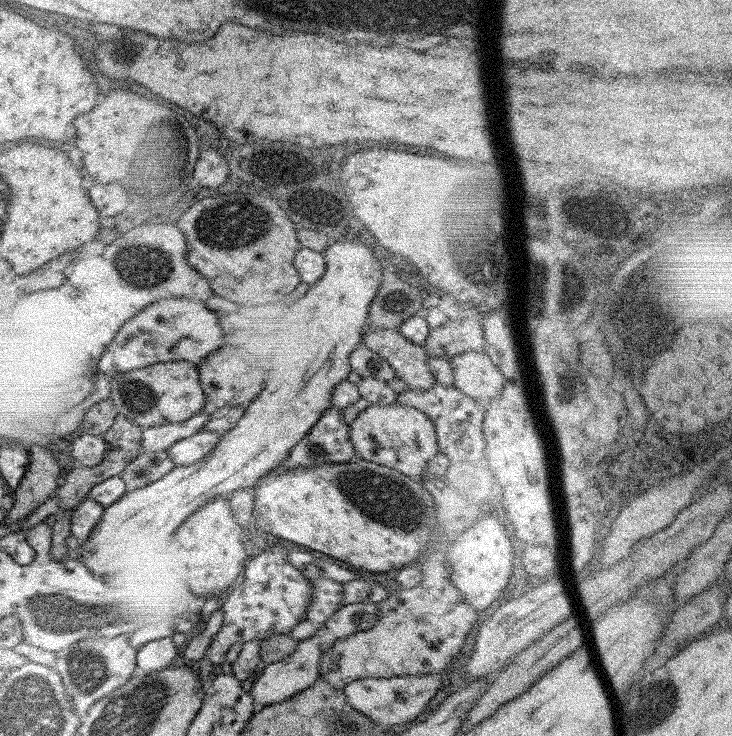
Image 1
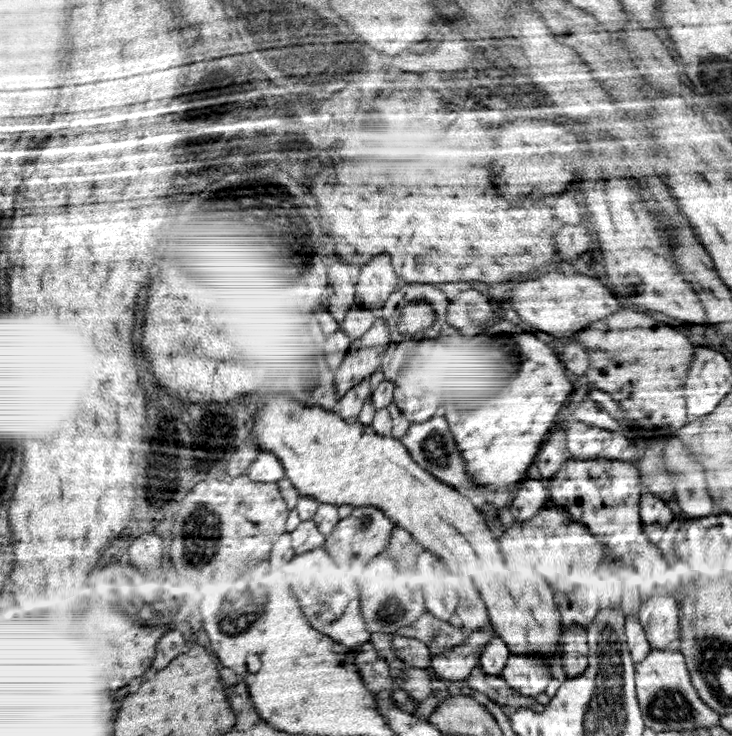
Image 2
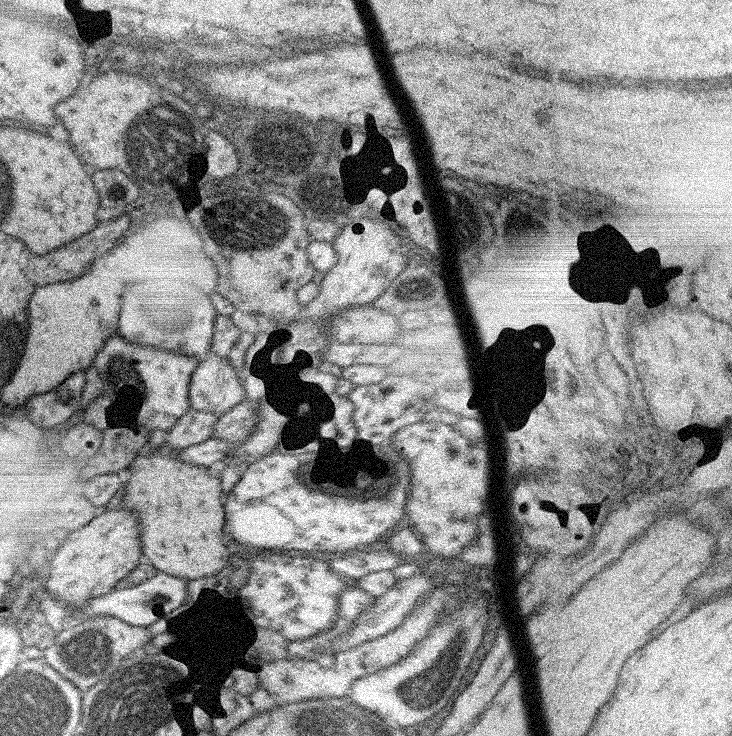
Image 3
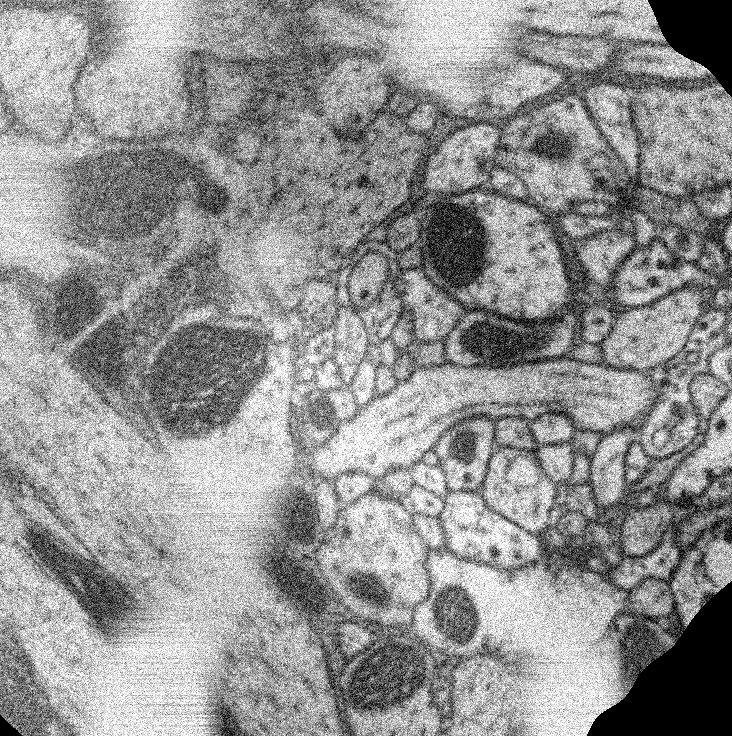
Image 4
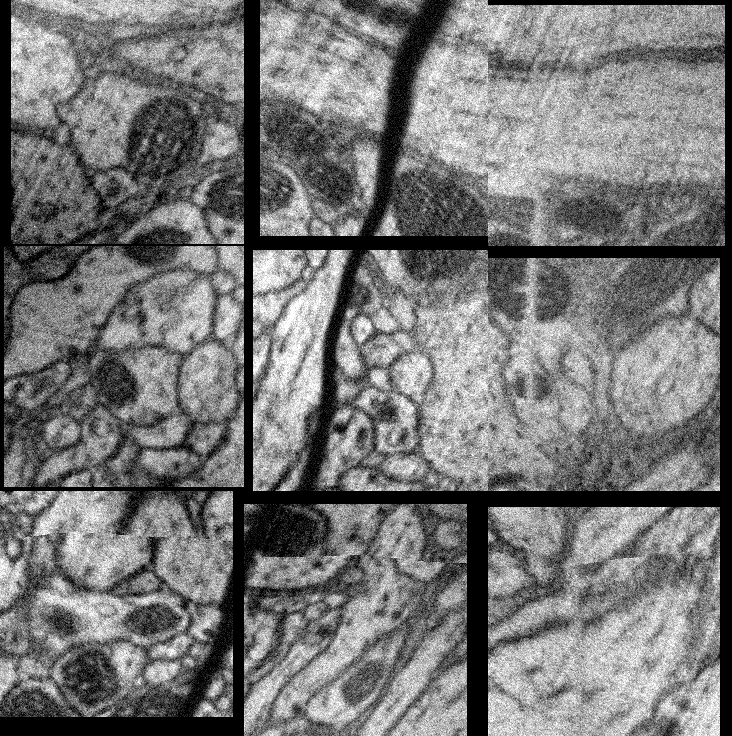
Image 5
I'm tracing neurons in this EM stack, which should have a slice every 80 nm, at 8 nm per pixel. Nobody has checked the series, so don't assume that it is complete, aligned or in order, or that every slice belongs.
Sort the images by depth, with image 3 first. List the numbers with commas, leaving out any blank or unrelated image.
3, 5, 1, 2, 4

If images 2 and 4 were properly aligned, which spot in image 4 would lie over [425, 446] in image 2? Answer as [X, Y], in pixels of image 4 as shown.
[459, 345]

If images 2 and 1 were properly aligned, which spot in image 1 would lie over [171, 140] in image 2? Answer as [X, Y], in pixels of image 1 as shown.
[538, 182]

